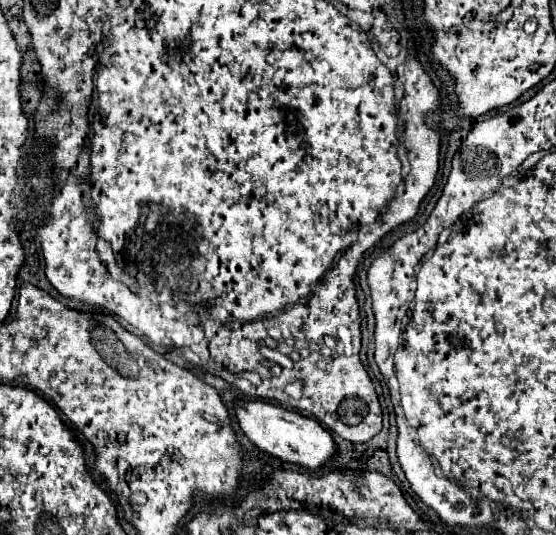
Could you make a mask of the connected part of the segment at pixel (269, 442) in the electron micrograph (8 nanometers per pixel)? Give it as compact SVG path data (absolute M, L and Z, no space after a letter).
M257 400L257 402L247 402L247 404L239 402L239 406L235 408L235 416L239 420L241 430L249 436L249 440L255 446L281 458L283 462L297 464L301 468L315 472L321 466L325 466L325 462L331 462L333 456L337 454L337 444L331 438L331 434L325 428L321 428L317 420L301 416L299 412Z

